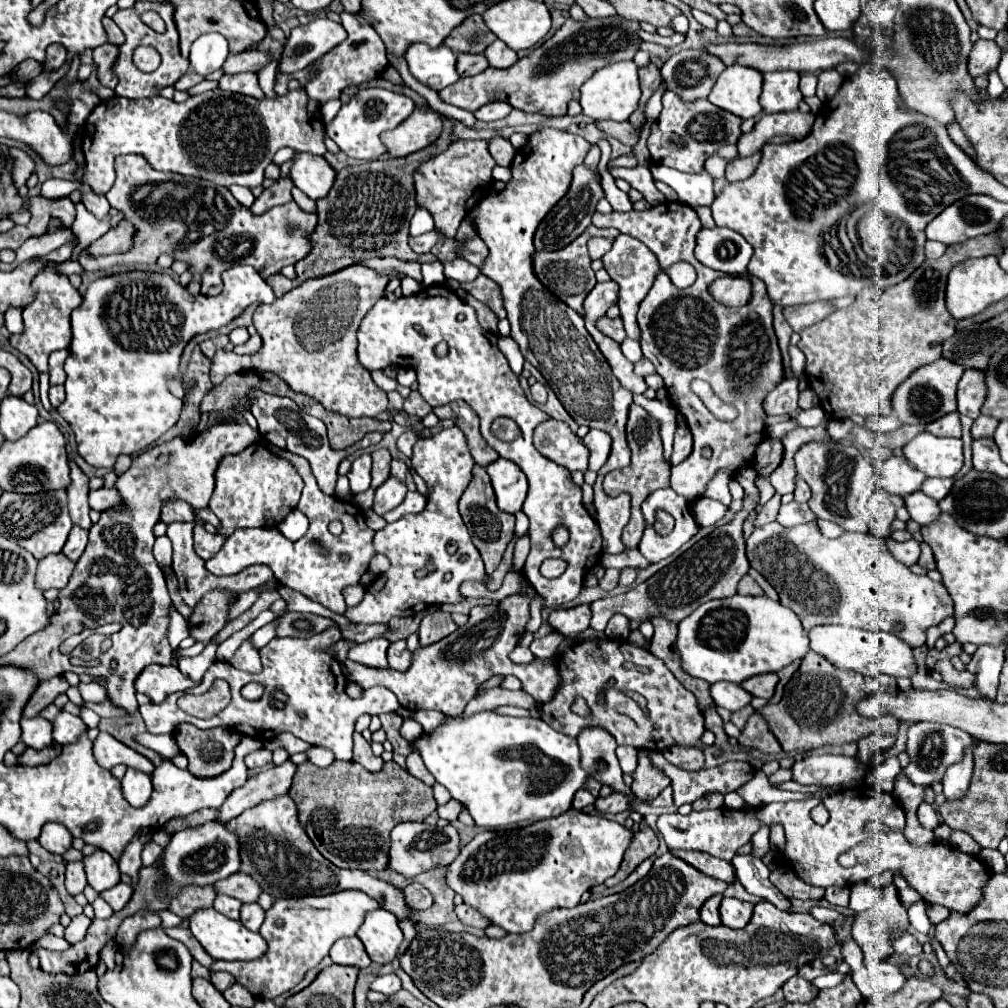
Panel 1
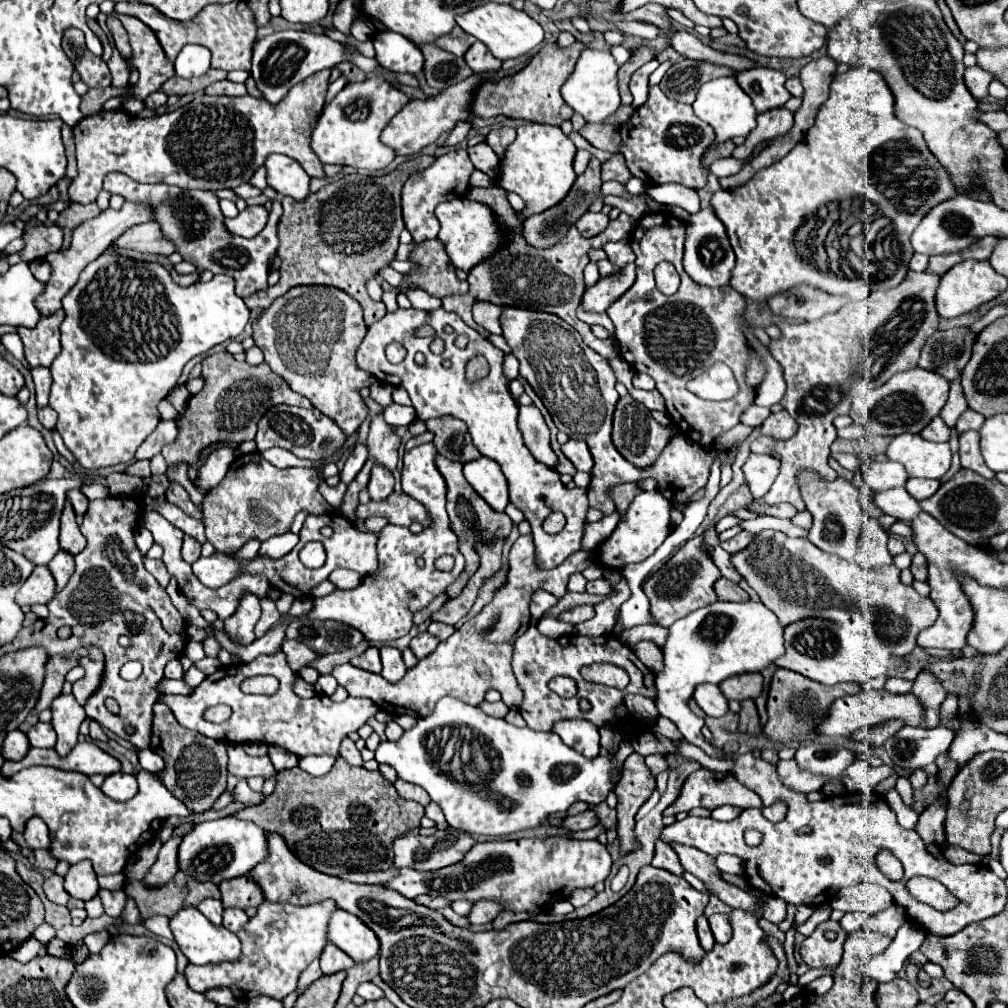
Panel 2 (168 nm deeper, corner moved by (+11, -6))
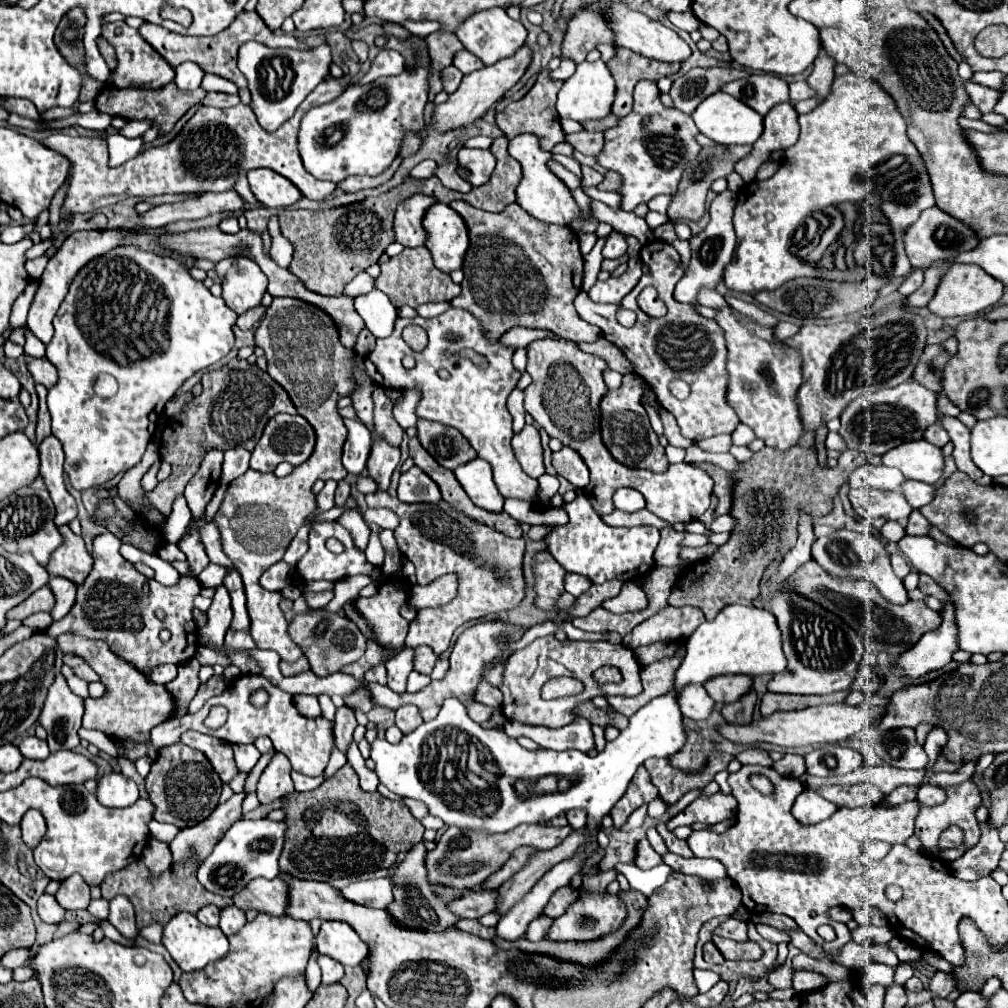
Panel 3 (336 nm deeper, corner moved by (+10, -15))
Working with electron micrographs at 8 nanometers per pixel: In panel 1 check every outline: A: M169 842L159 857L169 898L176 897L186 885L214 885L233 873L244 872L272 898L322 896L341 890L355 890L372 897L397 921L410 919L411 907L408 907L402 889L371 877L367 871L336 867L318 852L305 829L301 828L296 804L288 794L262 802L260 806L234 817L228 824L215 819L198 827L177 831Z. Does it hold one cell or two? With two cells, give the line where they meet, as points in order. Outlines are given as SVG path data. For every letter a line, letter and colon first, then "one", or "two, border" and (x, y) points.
A: two, border (227, 824), (235, 833), (240, 843), (239, 871)

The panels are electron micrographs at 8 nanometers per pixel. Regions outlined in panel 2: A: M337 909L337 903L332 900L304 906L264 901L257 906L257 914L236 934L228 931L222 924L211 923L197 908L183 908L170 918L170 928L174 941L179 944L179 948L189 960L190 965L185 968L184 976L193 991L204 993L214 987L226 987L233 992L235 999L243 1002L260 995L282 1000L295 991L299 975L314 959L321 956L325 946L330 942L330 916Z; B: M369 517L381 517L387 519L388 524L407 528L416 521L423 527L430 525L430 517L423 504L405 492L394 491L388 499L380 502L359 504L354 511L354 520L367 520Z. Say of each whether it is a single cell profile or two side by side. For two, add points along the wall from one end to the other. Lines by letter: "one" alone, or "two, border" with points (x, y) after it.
A: two, border (237, 934), (241, 949), (240, 954), (234, 961), (209, 962), (200, 965), (190, 964)
B: one

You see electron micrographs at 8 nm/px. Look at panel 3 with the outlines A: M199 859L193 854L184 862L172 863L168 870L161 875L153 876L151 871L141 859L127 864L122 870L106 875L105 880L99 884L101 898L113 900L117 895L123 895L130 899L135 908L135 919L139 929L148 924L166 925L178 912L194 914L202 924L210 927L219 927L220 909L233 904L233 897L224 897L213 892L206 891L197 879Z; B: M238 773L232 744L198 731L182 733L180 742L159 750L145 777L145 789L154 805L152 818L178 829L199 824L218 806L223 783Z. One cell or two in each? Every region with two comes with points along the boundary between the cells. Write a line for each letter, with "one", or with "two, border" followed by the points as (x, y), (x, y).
A: two, border (220, 908), (217, 905), (207, 904), (194, 914)
B: two, border (180, 742), (197, 749), (207, 759), (210, 766), (223, 782)

